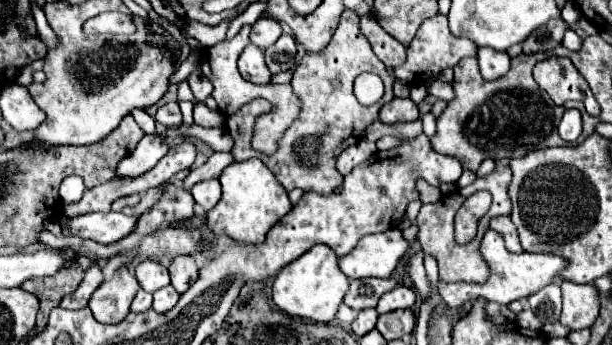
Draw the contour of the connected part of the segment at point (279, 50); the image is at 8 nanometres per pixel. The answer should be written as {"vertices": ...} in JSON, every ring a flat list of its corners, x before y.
{"vertices":[[283,34,271,48,265,50,267,68,273,74,291,70,295,66,295,56,297,56,297,44,289,34]]}

